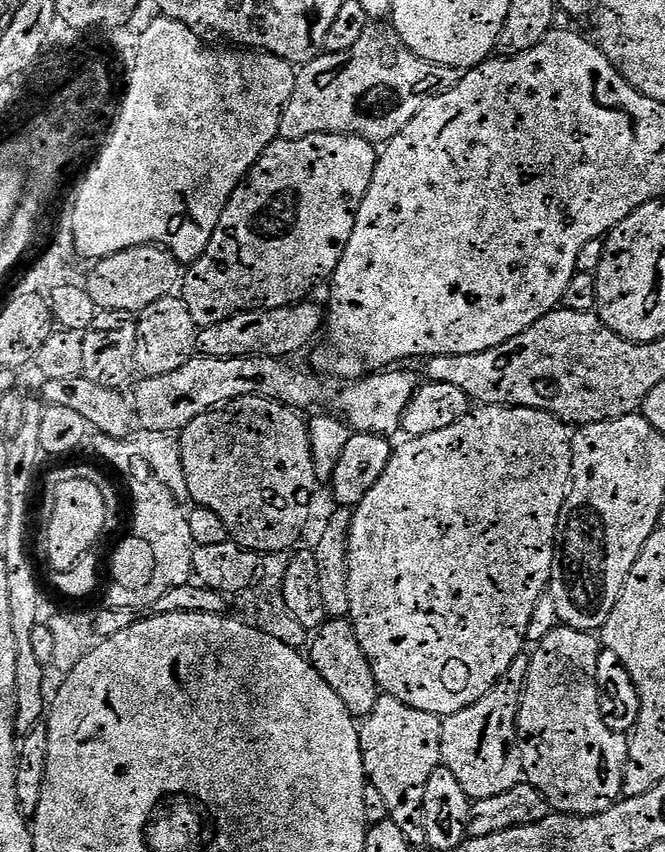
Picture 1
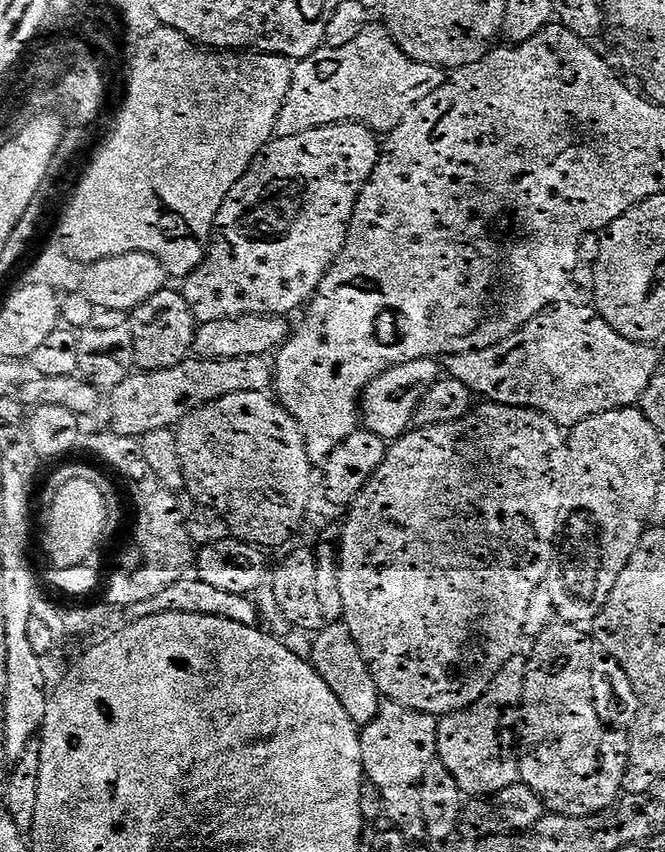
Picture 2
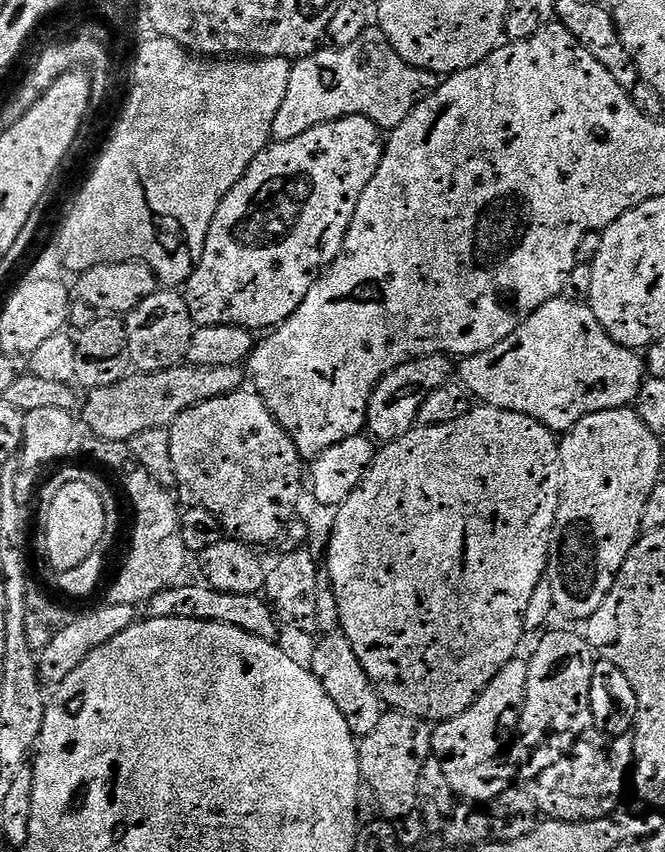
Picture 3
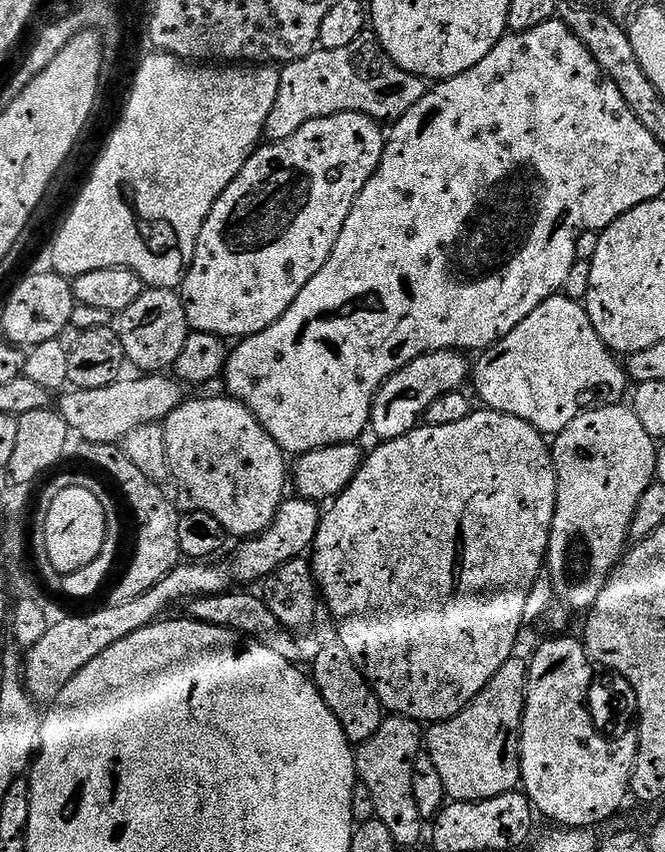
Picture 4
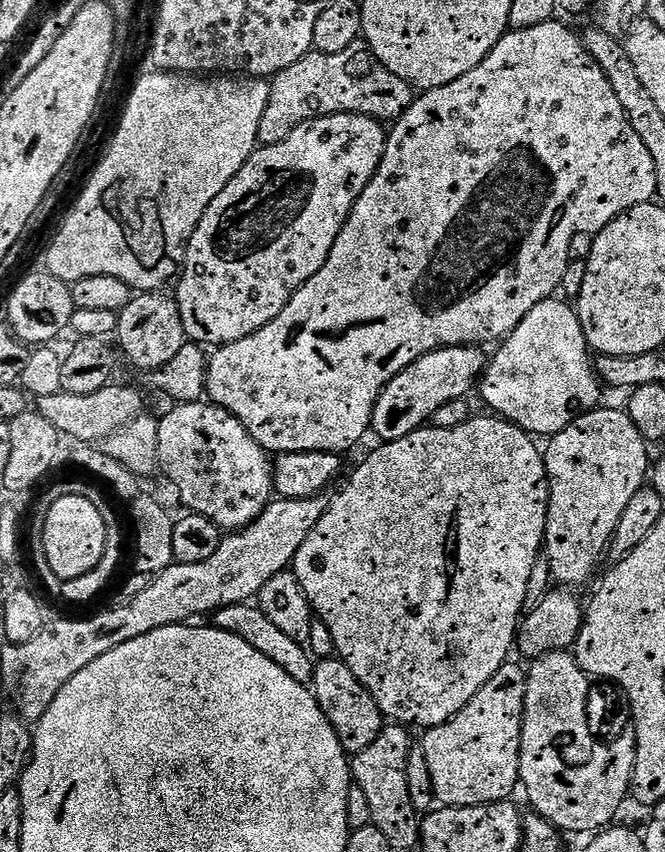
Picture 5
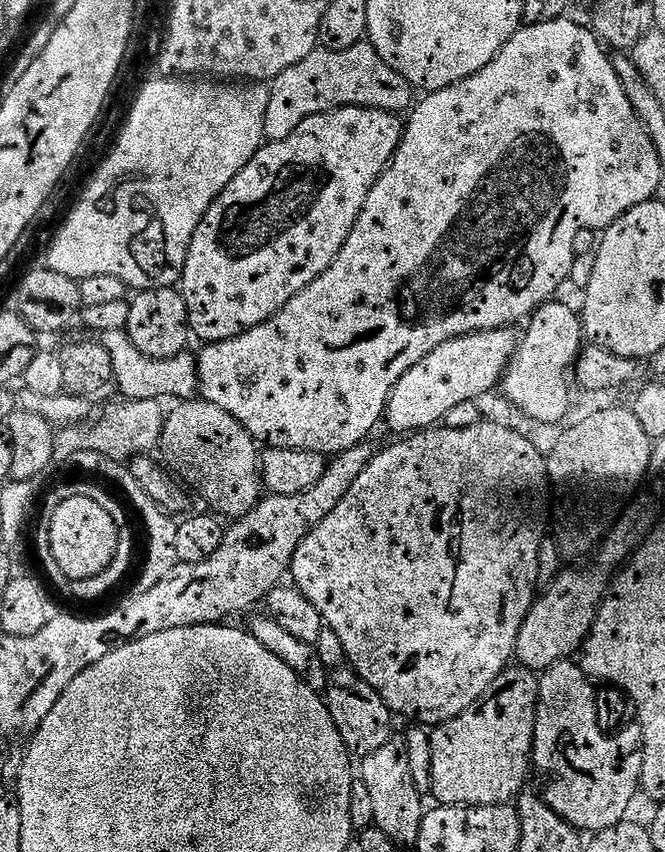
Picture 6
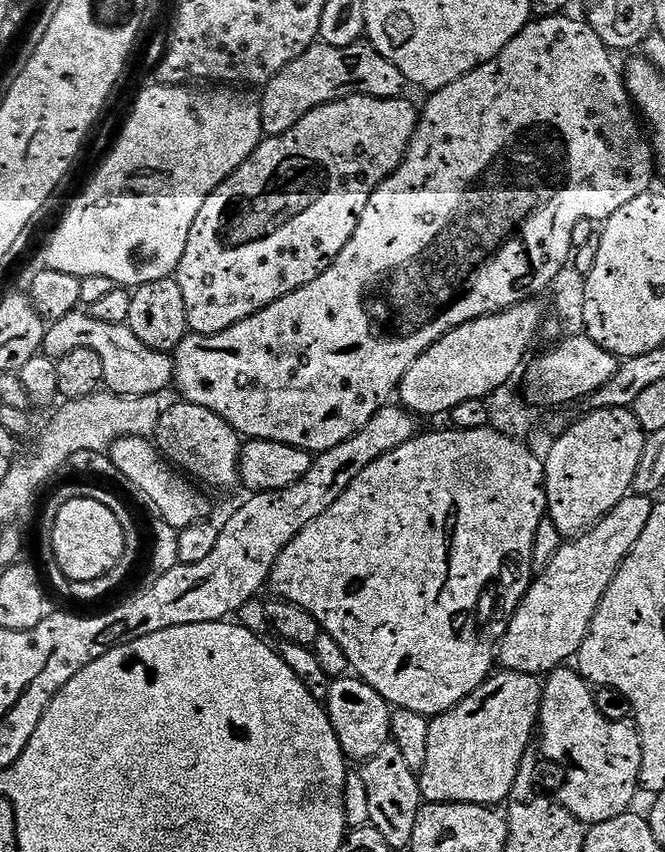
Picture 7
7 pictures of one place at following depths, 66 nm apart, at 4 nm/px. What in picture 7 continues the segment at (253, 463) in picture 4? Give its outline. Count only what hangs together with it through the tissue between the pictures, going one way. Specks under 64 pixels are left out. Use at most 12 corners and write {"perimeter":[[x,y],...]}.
{"perimeter":[[198,404],[165,407],[155,445],[216,488],[240,479],[240,433]]}

